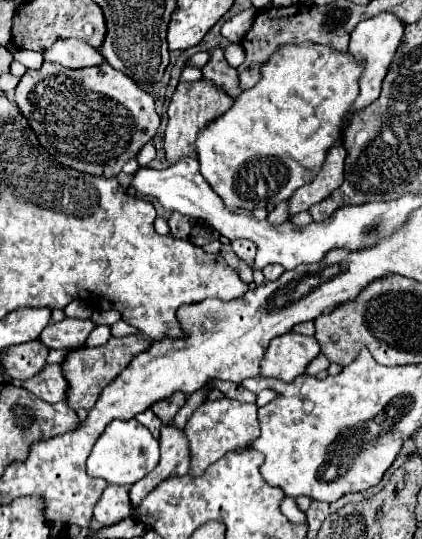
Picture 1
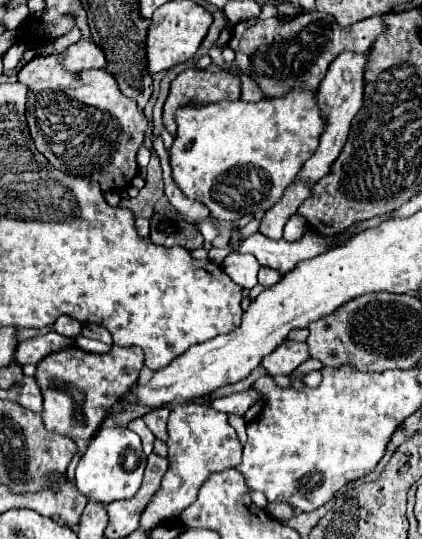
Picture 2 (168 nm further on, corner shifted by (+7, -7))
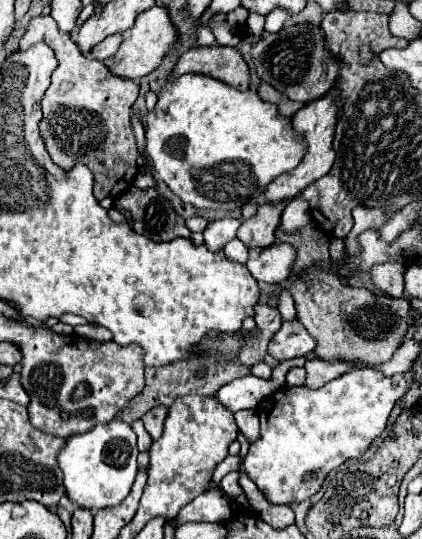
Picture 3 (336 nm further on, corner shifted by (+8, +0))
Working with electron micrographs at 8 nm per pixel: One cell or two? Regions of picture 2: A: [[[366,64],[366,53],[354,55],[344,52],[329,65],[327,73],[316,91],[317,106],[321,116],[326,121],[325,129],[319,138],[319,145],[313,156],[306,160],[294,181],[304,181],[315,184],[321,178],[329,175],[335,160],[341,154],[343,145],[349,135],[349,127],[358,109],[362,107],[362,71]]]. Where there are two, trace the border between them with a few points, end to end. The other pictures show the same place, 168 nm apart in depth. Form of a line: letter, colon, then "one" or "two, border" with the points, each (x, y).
A: one

